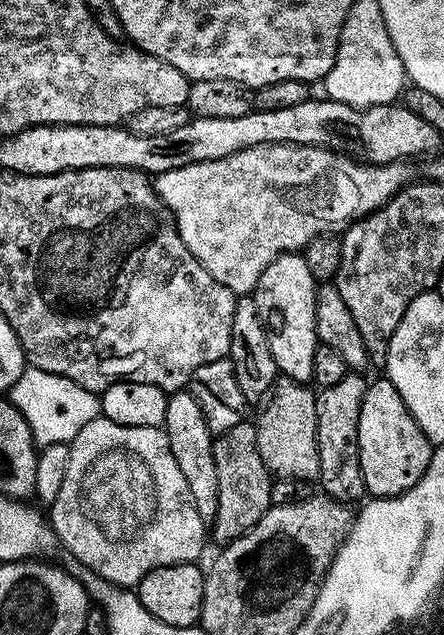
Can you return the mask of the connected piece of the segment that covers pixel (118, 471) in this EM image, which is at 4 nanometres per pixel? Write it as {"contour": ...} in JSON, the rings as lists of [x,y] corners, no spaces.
{"contour":[[[98,418],[87,422],[83,430],[69,444],[71,459],[67,461],[67,474],[63,477],[63,486],[59,490],[59,498],[51,505],[47,512],[47,519],[52,524],[60,547],[65,548],[73,555],[72,559],[91,569],[99,578],[111,584],[118,584],[121,588],[132,589],[153,568],[162,568],[172,564],[191,564],[200,561],[201,551],[207,544],[207,520],[199,514],[195,502],[191,498],[191,490],[187,486],[183,474],[179,471],[179,462],[171,454],[171,446],[167,434],[161,428],[148,428],[147,426],[127,426],[117,424],[113,420]]]}

